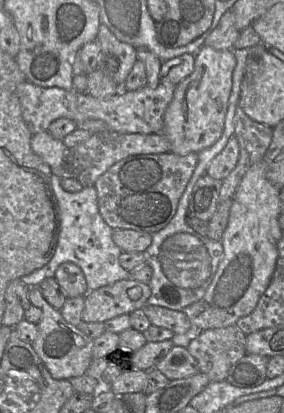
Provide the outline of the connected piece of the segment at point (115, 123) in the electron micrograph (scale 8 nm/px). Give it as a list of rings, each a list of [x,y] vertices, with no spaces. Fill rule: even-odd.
[[[27,80],[17,86],[17,96],[22,110],[22,116],[32,134],[48,131],[50,124],[59,118],[68,118],[77,124],[89,119],[99,119],[106,123],[109,130],[120,133],[142,133],[151,134],[162,131],[165,112],[172,101],[175,85],[171,82],[161,80],[157,87],[145,86],[135,91],[121,90],[118,94],[106,97],[95,98],[86,93],[79,92],[74,88],[64,90],[58,87],[41,87]]]

